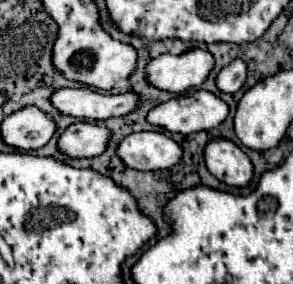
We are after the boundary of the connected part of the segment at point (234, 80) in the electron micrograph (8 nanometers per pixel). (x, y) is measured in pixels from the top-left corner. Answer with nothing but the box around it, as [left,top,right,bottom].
[217,60,247,92]

